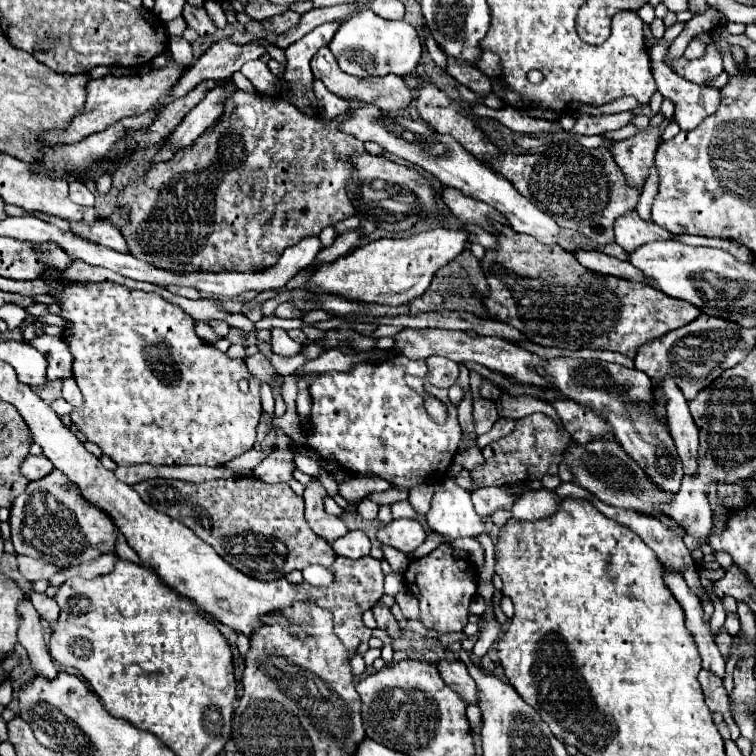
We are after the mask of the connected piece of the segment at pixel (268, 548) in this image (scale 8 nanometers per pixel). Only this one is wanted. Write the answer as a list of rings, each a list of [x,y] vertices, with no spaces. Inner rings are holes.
[[[154,478],[132,486],[144,502],[154,510],[168,514],[170,518],[188,526],[200,540],[214,546],[214,550],[236,570],[256,580],[278,580],[292,570],[304,570],[310,564],[330,566],[336,560],[334,548],[312,532],[304,518],[304,500],[292,492],[288,484],[266,484],[258,478],[236,478],[236,480],[210,480],[202,484]]]

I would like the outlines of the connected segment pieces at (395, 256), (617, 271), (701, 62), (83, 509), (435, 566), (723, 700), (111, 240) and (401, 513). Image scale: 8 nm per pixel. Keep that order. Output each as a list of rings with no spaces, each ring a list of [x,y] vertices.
[[[434,228],[408,238],[382,238],[356,248],[348,256],[338,258],[332,264],[314,268],[306,286],[322,286],[326,292],[344,294],[362,302],[400,306],[422,296],[430,286],[434,274],[444,264],[452,262],[468,242],[466,230]]]
[[[574,250],[572,252],[576,256],[576,260],[592,270],[592,272],[598,272],[598,274],[610,274],[610,276],[616,276],[616,278],[626,278],[626,280],[632,280],[632,282],[642,282],[642,284],[650,284],[648,278],[644,276],[642,270],[638,270],[636,266],[632,266],[630,262],[622,262],[614,256],[608,256],[604,252],[598,252],[598,250]]]
[[[720,42],[718,46],[720,48],[714,48],[710,44],[708,50],[706,50],[706,56],[704,58],[698,58],[698,60],[687,60],[680,57],[673,62],[672,70],[676,74],[680,74],[682,78],[690,80],[690,82],[704,84],[708,78],[714,78],[720,72],[724,72],[722,50],[730,50],[730,46],[728,46],[728,42]]]
[[[60,470],[30,482],[26,492],[14,500],[10,510],[10,528],[12,544],[18,554],[56,564],[58,568],[68,568],[114,552],[118,530],[102,510],[82,500],[80,490],[64,478]]]
[[[442,544],[424,558],[412,560],[408,564],[408,570],[404,572],[404,582],[420,604],[420,620],[426,628],[434,628],[440,634],[462,632],[468,622],[470,600],[476,594],[478,586],[476,568],[468,560],[454,558],[452,548]]]
[[[700,670],[698,680],[702,684],[702,690],[704,690],[704,696],[706,696],[706,704],[712,712],[720,712],[724,716],[724,720],[728,722],[730,726],[730,732],[732,732],[732,740],[738,740],[740,732],[736,730],[736,724],[734,720],[730,718],[728,714],[728,694],[722,686],[722,678],[716,678],[716,674],[708,672],[708,670]]]
[[[98,218],[92,226],[84,226],[80,222],[70,222],[72,226],[72,232],[76,232],[78,236],[90,240],[90,242],[96,242],[96,244],[102,244],[102,246],[108,246],[116,252],[128,252],[126,248],[126,242],[120,234],[118,228],[114,228],[106,218]]]
[[[404,500],[404,502],[396,502],[396,504],[392,504],[390,508],[392,508],[392,514],[394,514],[396,518],[418,518],[416,510],[408,504],[408,500]]]

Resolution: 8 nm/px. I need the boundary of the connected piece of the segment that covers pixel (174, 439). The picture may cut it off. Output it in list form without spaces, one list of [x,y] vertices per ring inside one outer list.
[[[98,282],[98,284],[64,284],[54,286],[50,292],[54,300],[60,304],[60,316],[68,322],[68,328],[64,328],[62,338],[68,342],[70,352],[74,356],[74,380],[84,396],[84,406],[76,408],[72,412],[72,422],[76,428],[94,444],[102,448],[106,456],[110,456],[116,464],[152,464],[152,466],[176,466],[176,464],[202,464],[202,466],[218,466],[224,464],[244,452],[248,452],[256,442],[256,426],[262,416],[260,406],[260,382],[252,378],[252,374],[246,368],[244,360],[234,360],[228,354],[216,350],[212,344],[198,338],[194,332],[196,320],[186,314],[180,306],[170,304],[160,294],[148,294],[140,290],[130,290],[126,286],[114,284],[114,282]]]

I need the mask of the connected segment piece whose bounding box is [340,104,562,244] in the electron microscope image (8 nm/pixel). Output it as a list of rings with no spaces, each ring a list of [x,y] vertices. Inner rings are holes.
[[[372,104],[352,108],[348,118],[340,124],[340,130],[344,130],[344,134],[352,134],[360,142],[376,142],[390,154],[424,168],[434,178],[438,178],[442,184],[458,188],[466,196],[472,196],[476,200],[490,204],[508,220],[508,224],[514,232],[530,234],[542,244],[560,244],[562,228],[554,220],[550,220],[548,214],[544,214],[532,202],[528,202],[502,174],[494,172],[490,166],[486,166],[484,162],[480,162],[478,158],[468,154],[468,150],[464,150],[460,144],[456,144],[452,136],[436,134],[436,130],[432,130],[424,122],[416,122],[416,120],[408,120],[408,118],[394,116],[388,112],[380,112],[380,108],[372,106]]]

